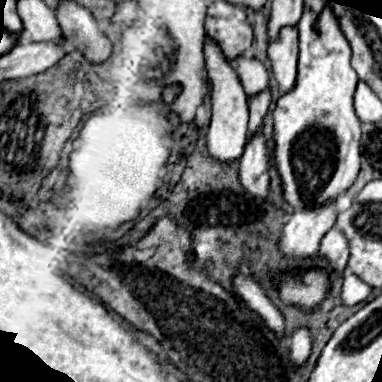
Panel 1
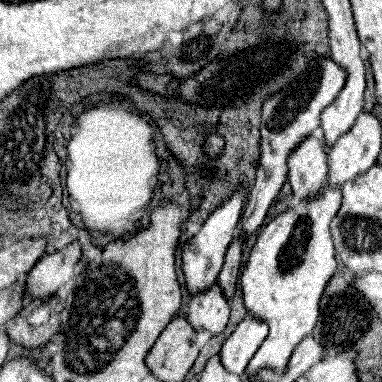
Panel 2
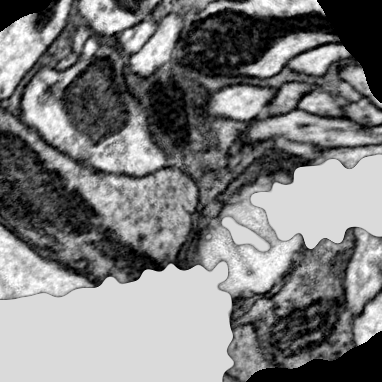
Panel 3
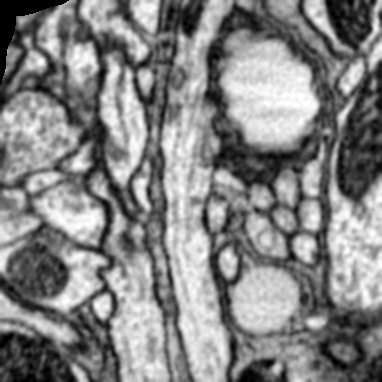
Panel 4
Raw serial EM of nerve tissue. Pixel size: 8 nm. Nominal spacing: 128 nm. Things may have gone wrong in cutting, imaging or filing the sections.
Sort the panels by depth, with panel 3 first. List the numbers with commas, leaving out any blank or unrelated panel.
3, 1, 2, 4

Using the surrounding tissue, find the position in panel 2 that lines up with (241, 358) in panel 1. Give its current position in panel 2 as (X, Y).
(296, 58)

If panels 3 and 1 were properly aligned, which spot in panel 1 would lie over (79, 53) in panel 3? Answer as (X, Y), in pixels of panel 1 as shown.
(344, 284)

